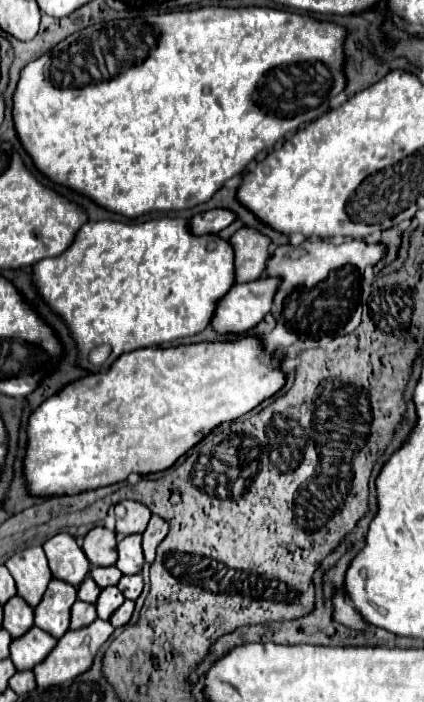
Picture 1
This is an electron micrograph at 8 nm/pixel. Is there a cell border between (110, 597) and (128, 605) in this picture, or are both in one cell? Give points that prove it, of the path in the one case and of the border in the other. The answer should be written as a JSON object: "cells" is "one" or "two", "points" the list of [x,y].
{"cells":"two","points":[[109,621],[111,614],[126,599]]}

